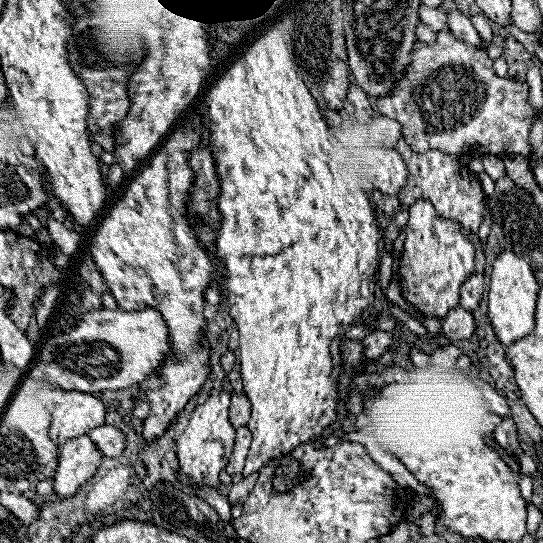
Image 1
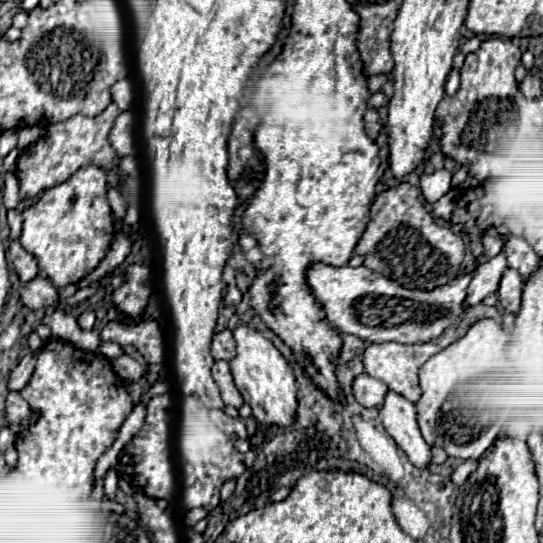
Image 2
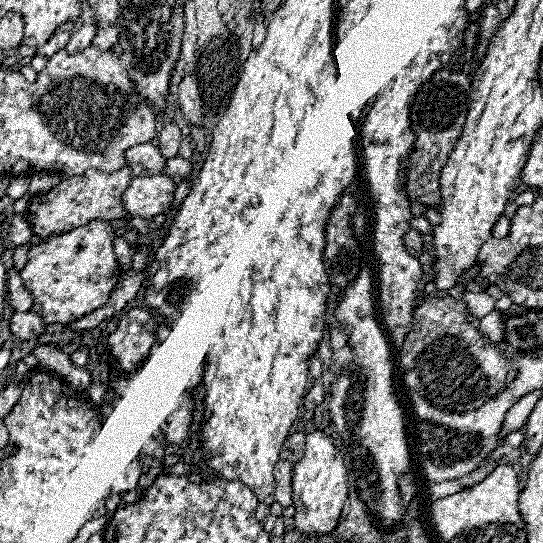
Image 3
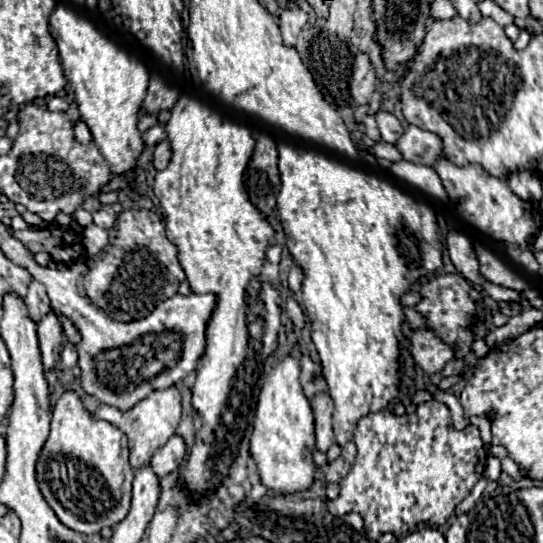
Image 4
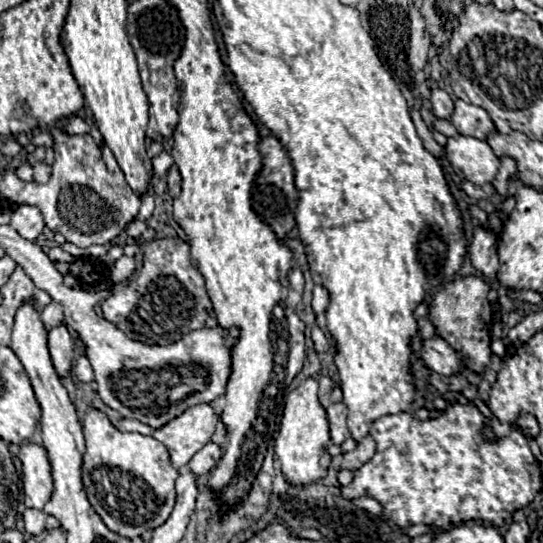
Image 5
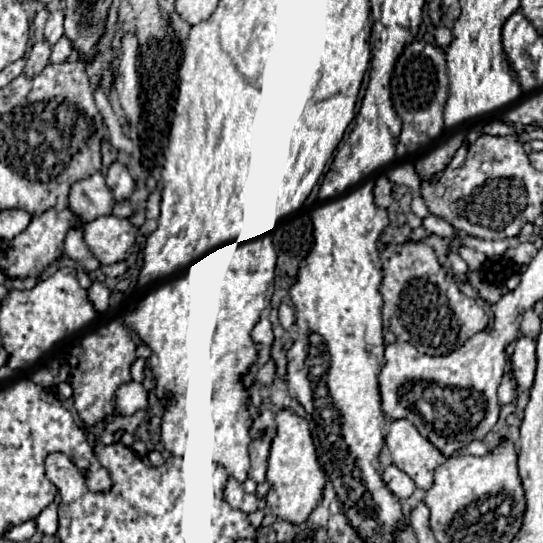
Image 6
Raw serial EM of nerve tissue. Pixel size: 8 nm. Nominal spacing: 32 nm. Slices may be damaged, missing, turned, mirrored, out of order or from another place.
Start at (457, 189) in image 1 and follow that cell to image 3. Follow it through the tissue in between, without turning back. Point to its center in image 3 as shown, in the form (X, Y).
(76, 201)

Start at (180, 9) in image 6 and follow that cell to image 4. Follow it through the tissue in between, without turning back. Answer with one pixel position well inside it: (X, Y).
(291, 23)

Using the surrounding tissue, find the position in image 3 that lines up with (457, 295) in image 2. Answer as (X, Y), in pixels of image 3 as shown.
(486, 428)

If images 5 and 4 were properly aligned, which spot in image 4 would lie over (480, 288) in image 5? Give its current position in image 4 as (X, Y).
(462, 287)

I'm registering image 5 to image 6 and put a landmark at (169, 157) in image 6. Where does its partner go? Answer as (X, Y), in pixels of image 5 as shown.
(396, 91)

